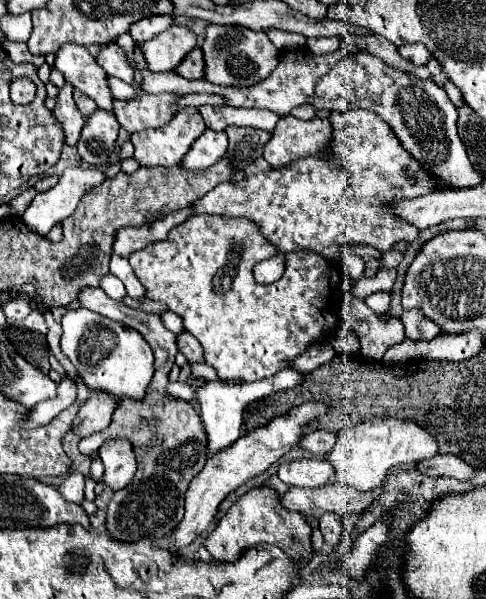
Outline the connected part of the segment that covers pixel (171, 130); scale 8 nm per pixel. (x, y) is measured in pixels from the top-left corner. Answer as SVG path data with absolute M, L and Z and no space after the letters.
M184 108L180 110L180 114L176 114L166 126L156 128L156 130L142 130L132 134L132 144L136 148L134 158L140 162L140 166L178 166L178 162L182 160L182 156L190 150L190 146L194 144L194 140L206 130L202 116L198 114L198 110L194 108Z

